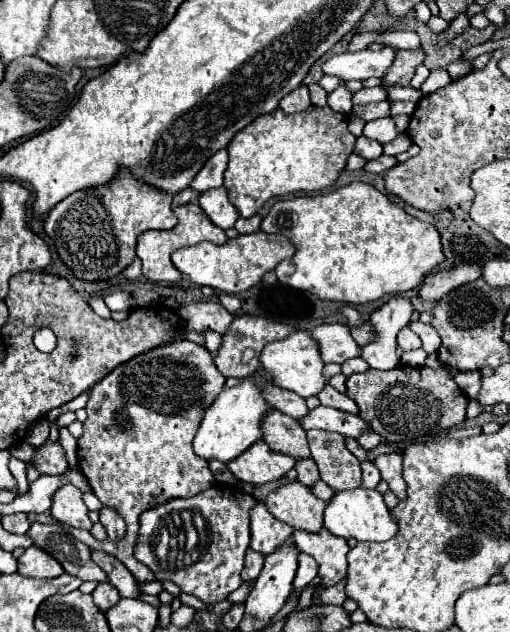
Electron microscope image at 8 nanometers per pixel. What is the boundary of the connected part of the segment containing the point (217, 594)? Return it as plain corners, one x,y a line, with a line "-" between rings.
214,485
194,497
168,501
166,505
142,513
134,557
144,563
158,581
170,579
180,587
180,591
190,593
204,603
220,603
228,597
228,593
242,585
240,571
244,567
244,555
250,545
250,511
256,503
258,499
254,495
228,485

